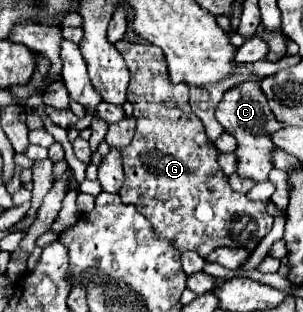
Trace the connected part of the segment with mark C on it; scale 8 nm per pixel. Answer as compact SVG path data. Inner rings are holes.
M246 81L240 83L232 89L228 89L222 97L222 101L216 107L216 119L224 127L226 133L234 135L236 139L236 173L244 179L252 179L254 183L268 181L268 173L274 169L272 155L274 155L274 145L272 145L272 133L282 129L280 121L272 117L272 109L268 109L268 99L264 97L260 83L256 81Z

